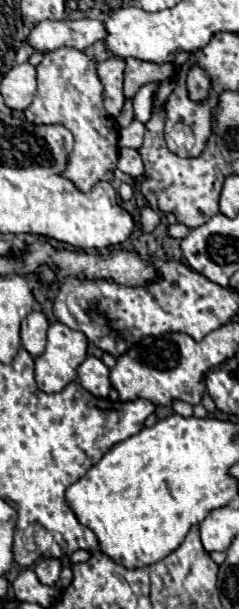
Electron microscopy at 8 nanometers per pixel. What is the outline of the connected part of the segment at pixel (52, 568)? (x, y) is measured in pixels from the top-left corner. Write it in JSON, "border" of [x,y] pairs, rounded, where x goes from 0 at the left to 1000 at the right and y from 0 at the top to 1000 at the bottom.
{"border":[[[222,915],[172,918],[146,928],[146,941],[180,961],[230,961],[230,954],[247,951],[247,941],[255,941],[255,921],[222,918]]]}

